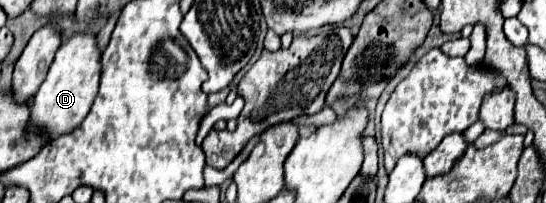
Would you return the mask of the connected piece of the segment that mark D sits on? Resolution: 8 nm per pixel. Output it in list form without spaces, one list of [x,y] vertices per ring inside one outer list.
[[[73,34],[55,54],[55,60],[35,94],[35,102],[31,108],[31,124],[41,128],[47,140],[53,140],[65,132],[77,128],[79,122],[87,116],[101,80],[101,50],[97,46],[95,34]]]

